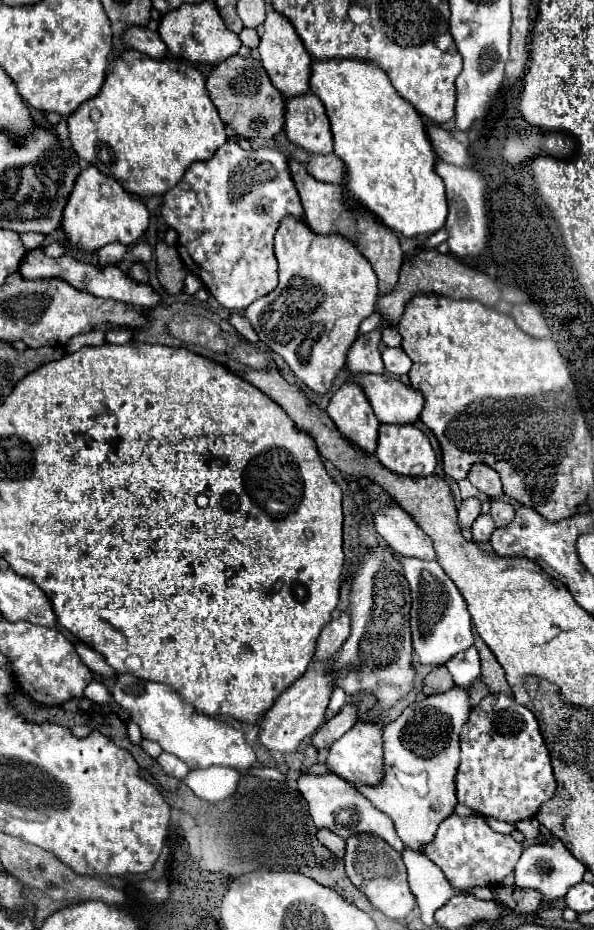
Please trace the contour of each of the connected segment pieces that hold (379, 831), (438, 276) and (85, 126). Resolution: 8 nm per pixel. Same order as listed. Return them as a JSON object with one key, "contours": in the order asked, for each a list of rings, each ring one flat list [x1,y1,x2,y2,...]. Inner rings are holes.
{"contours":[[[300,774,298,792,306,798,310,806,310,816,318,828,330,828,342,838,368,832,388,840,388,844,392,844,396,852,404,852,404,842,396,836,392,820,388,820,388,816,384,816,364,794,360,794,352,784,338,778,336,774]],[[418,248,412,254,406,254,396,288,390,294,378,298,380,314,386,320,390,320,394,326,398,326,406,304,422,292,424,294,430,292,434,296,444,296,444,298,452,298,452,300,476,300,476,302,482,302,486,306,494,306,500,300,500,288,496,286,496,282,490,276,462,264,452,254,440,254,436,248,432,248,432,250]],[[136,50,124,52,120,60,112,60,112,68,102,90,68,118,68,130,72,148,84,162,96,166,102,174,116,178,130,194,140,198,168,192,180,182,192,162,212,158,214,152,228,140,224,122,220,120,206,90,206,78,198,68,170,58,152,60],[96,111,100,112,100,116,94,118,92,114]]]}

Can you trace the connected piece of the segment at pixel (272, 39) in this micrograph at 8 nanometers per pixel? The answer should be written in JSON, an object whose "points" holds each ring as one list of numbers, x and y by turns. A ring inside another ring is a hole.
{"points":[[270,12,266,16,264,28,266,30,262,34,262,42,258,46,258,52,260,52,260,58,262,58,262,66,264,66,264,70,270,76,270,82,274,84,276,90,280,90,280,94,284,98,294,98,294,96,306,94,310,90,308,80,310,80,310,64,312,64,312,58,310,58,308,50,304,48,302,40,298,38,296,30,278,12]]}

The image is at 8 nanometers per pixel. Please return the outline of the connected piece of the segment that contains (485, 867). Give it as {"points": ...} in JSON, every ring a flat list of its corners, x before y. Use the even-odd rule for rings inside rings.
{"points":[[478,814,460,818,450,816,438,828,436,840,424,848,424,854,442,868,446,878,460,890,468,892,470,886,490,886,500,884,506,876,512,874,516,860,520,858,522,846,510,834,494,832,486,820]]}

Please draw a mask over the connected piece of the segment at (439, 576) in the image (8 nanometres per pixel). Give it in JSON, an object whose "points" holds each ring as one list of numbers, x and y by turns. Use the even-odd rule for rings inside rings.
{"points":[[396,552,392,554,402,564,404,576,410,584,410,596,412,596,410,628,412,628,414,652,422,664,442,666,456,652,464,652,464,648,470,648,474,642,472,620,466,610,466,600,462,598,456,584,448,578,448,574,442,570,442,566,436,560,426,562,418,558,406,558]]}

